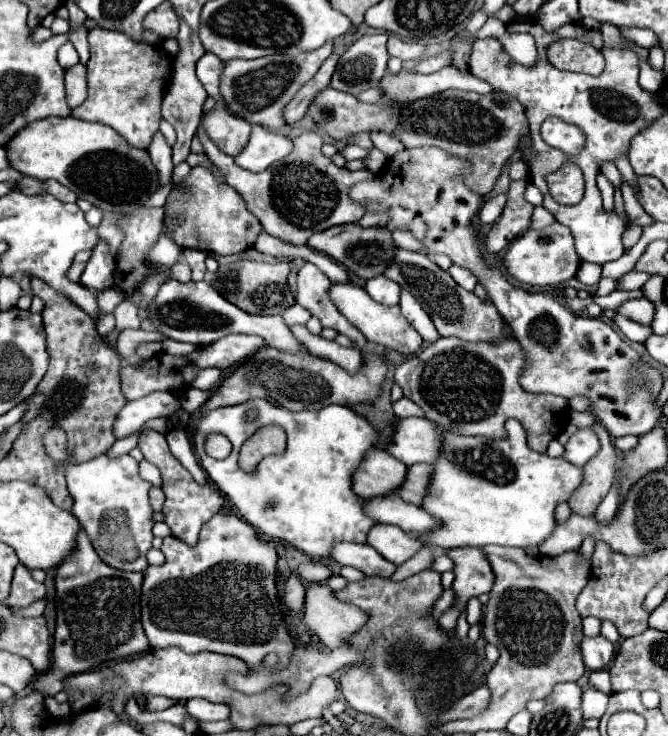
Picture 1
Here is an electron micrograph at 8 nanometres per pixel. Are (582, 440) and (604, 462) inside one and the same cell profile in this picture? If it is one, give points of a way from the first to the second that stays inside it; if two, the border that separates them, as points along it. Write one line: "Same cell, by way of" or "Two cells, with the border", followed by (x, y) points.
Two cells, with the border (582, 469), (586, 462), (593, 458), (600, 449), (600, 441), (592, 426)

